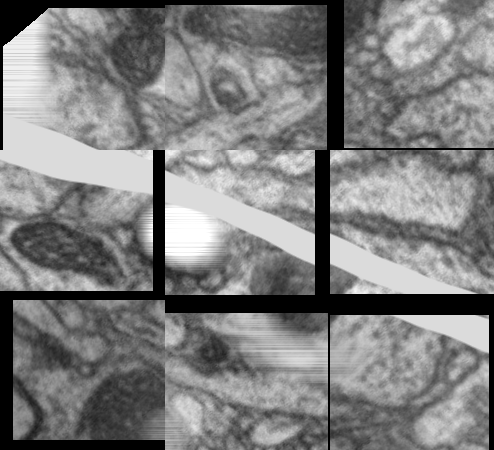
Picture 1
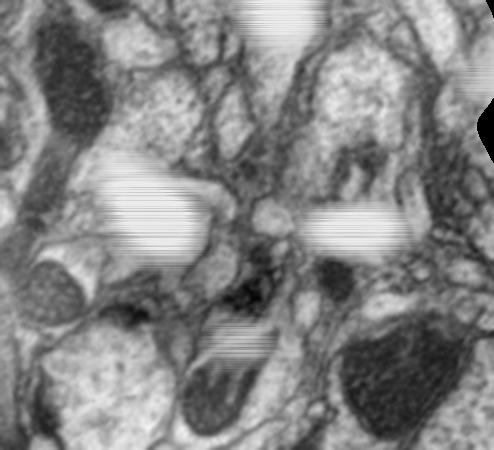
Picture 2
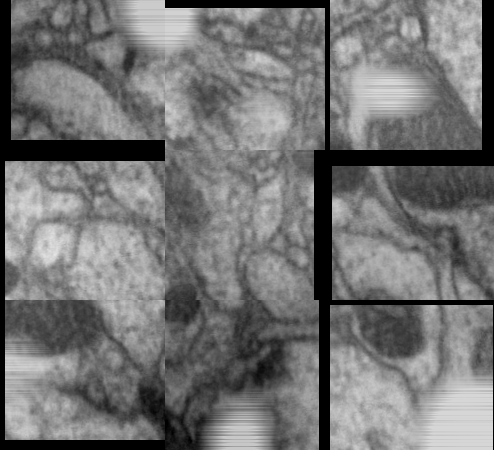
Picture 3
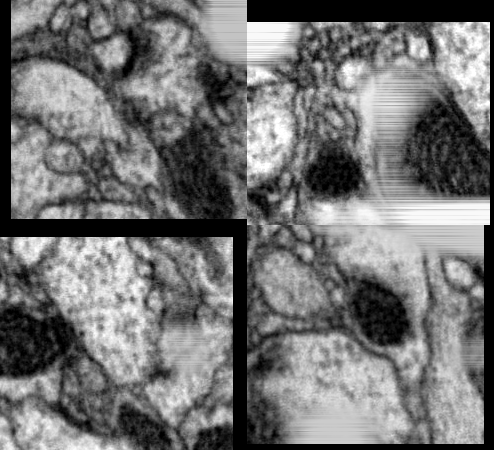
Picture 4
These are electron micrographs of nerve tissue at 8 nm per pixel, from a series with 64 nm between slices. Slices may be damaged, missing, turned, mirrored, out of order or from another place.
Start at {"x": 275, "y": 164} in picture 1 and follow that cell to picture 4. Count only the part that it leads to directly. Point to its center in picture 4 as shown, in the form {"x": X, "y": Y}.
{"x": 140, "y": 166}

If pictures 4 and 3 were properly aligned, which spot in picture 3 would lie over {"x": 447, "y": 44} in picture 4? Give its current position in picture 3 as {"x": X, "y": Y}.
{"x": 438, "y": 23}

